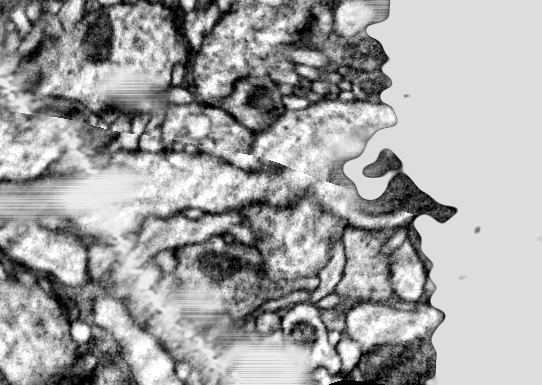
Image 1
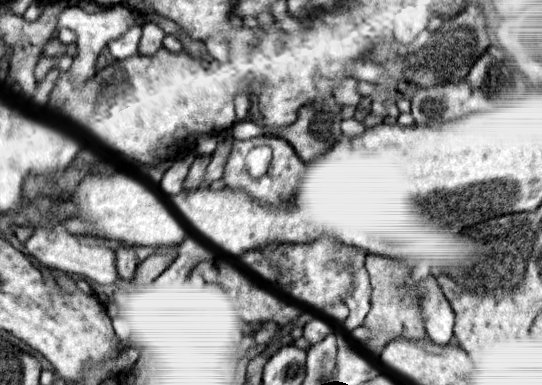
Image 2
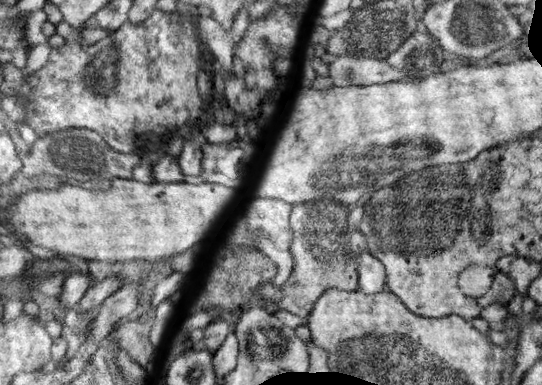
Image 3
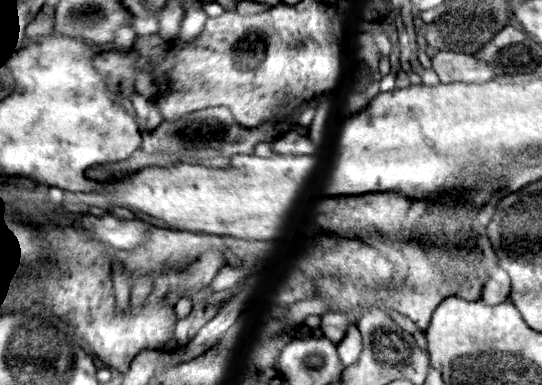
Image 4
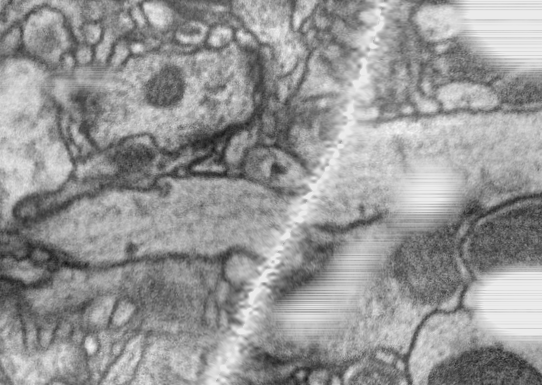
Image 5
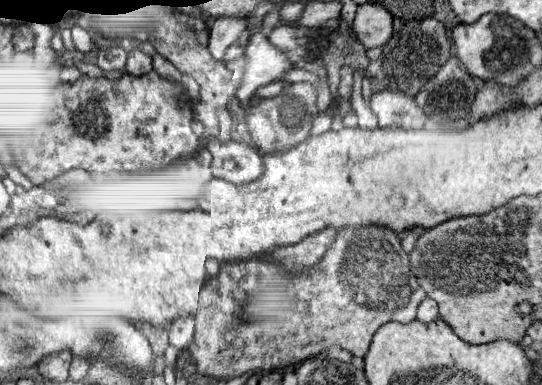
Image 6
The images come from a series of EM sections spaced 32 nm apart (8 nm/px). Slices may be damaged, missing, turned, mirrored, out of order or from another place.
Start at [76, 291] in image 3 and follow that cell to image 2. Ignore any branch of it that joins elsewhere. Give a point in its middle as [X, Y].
[127, 261]

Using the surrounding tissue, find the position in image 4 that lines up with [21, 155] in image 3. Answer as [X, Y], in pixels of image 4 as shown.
[143, 136]

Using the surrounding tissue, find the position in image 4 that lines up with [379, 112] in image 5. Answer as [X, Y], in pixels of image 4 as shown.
[393, 81]

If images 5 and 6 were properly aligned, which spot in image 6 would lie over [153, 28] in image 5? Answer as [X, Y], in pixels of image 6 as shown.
[80, 54]

